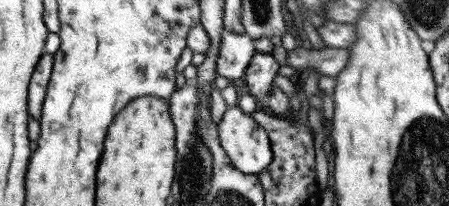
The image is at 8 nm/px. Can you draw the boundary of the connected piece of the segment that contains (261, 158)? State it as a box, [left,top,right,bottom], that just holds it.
[220,105,275,175]

